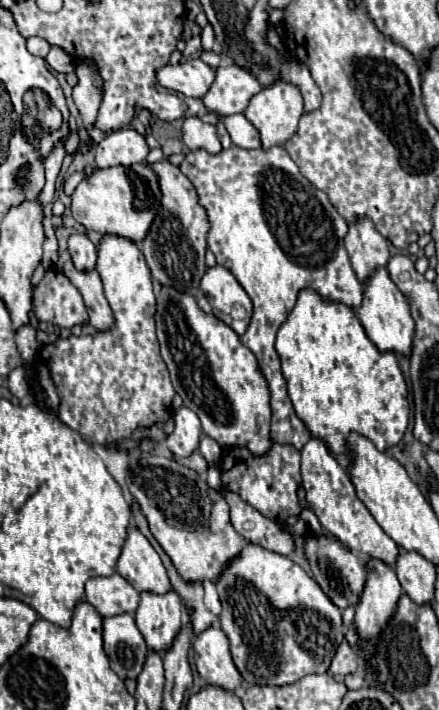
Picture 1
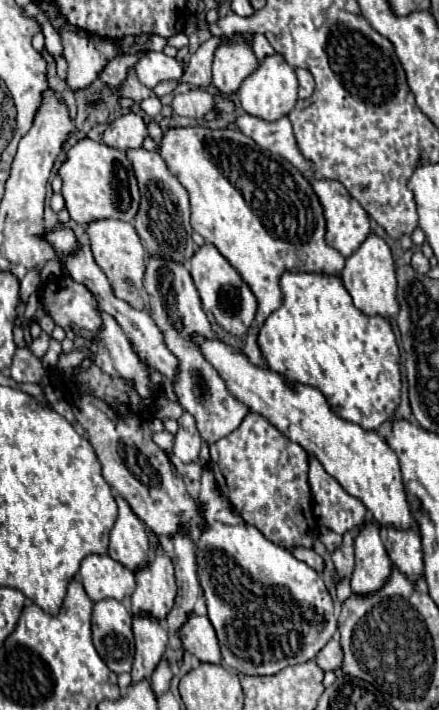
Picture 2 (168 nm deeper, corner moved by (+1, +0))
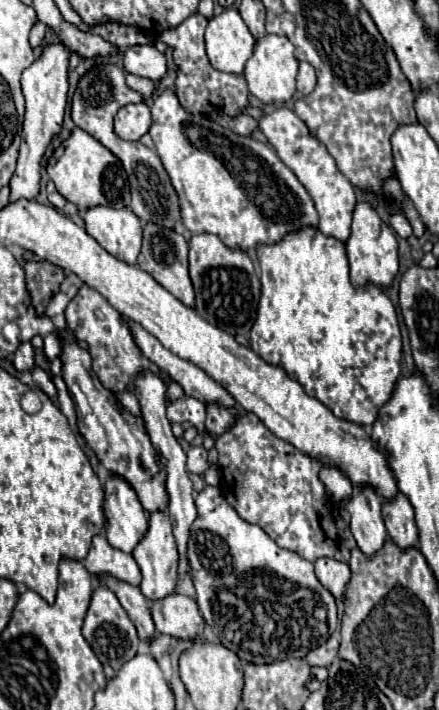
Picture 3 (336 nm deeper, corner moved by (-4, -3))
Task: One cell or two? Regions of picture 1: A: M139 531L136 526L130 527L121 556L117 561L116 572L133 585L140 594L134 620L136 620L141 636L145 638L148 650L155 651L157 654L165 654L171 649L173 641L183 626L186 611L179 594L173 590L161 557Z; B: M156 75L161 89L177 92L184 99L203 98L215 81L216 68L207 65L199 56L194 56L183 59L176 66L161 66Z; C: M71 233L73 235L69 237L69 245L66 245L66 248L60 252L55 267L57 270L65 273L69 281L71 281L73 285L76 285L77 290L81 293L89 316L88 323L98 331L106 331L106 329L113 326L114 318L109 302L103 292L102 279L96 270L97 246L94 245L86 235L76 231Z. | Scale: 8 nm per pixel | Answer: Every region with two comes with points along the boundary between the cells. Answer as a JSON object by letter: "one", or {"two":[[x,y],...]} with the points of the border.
{"A":{"two":[[172,590],[169,589],[163,593],[143,591],[140,594]]},"B":"one","C":{"two":[[66,248],[75,267],[83,271],[95,268]]}}

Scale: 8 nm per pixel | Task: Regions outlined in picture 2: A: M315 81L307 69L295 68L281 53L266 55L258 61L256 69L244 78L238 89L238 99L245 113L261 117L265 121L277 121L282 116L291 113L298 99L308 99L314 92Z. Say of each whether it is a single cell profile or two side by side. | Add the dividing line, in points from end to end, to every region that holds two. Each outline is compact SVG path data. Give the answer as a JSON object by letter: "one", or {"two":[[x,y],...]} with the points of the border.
{"A":{"two":[[295,68],[297,83],[298,98]]}}

